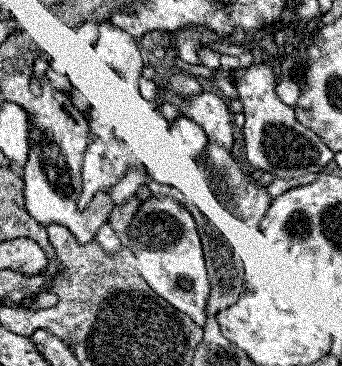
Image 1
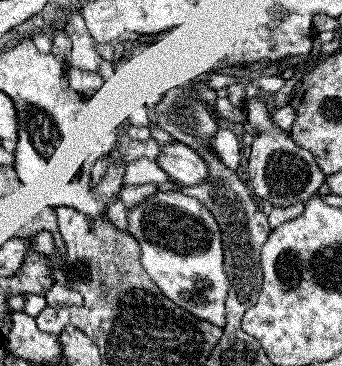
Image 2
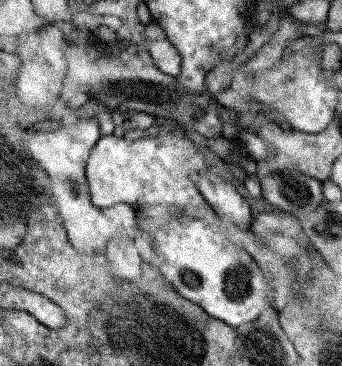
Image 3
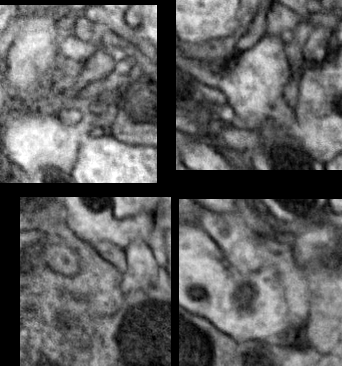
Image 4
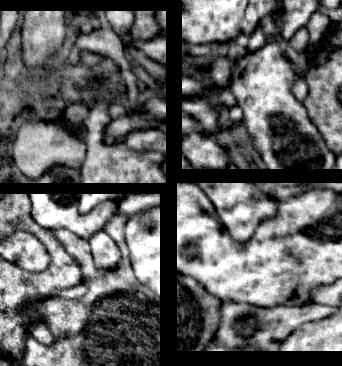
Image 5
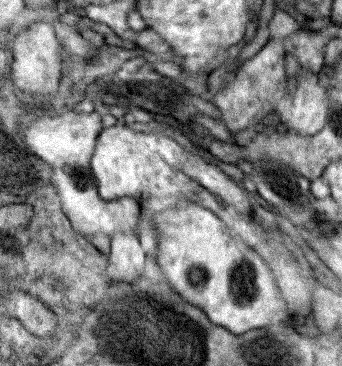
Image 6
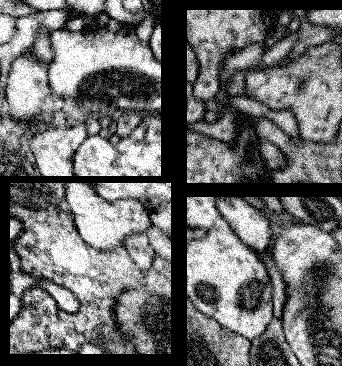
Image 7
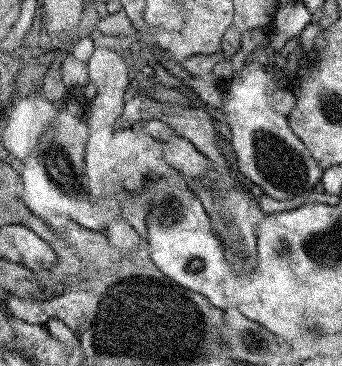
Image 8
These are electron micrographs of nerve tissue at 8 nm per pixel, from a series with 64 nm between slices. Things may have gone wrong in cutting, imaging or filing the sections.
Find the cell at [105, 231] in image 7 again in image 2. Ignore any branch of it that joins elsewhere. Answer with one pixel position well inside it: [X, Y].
[52, 118]

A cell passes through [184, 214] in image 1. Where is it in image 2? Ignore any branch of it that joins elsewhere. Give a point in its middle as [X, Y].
[185, 263]

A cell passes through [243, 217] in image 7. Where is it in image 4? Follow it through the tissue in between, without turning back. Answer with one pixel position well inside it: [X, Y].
[208, 163]

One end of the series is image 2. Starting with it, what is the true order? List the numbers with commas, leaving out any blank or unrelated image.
2, 1, 8, 5, 4, 6, 3, 7

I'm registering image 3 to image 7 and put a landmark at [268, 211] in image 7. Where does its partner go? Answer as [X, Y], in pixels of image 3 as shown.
[249, 198]

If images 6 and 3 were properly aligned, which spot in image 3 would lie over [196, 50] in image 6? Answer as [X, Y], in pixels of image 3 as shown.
[191, 51]

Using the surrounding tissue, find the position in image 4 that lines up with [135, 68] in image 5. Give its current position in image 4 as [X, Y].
[128, 56]

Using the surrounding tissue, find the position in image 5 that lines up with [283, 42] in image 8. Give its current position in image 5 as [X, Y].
[291, 31]

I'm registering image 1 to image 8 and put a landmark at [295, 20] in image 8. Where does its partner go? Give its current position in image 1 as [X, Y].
[306, 10]

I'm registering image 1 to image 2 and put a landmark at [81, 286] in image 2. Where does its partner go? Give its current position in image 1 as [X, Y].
[61, 292]

